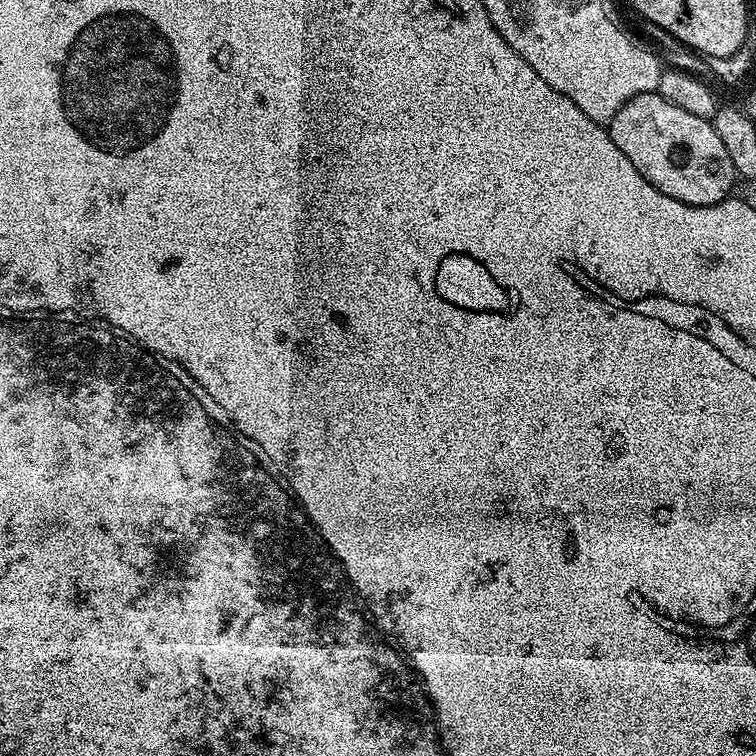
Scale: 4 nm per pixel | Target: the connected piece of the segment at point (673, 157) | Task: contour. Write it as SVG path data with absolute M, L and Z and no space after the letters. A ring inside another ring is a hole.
M654 91L630 98L606 127L614 146L634 162L634 170L638 170L646 182L662 190L662 194L694 206L729 199L731 192L728 191L738 177L711 120L703 120L698 114L674 106L674 102Z

